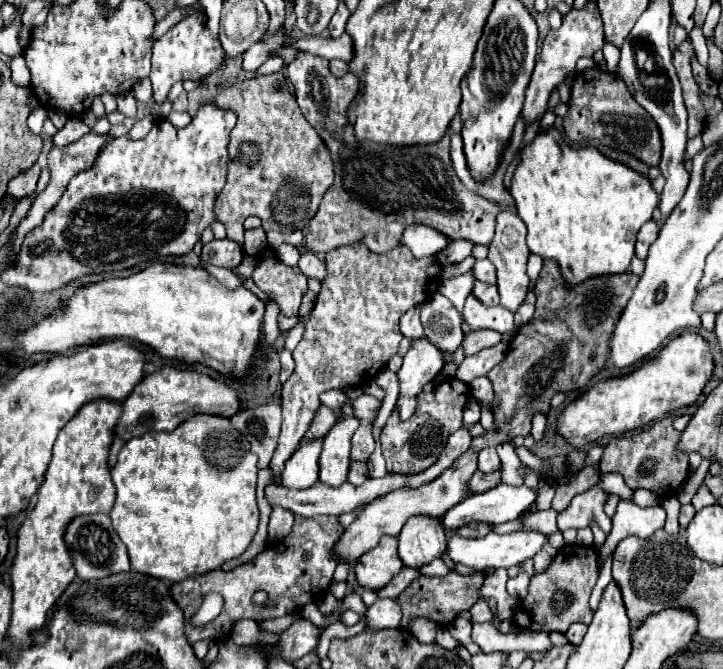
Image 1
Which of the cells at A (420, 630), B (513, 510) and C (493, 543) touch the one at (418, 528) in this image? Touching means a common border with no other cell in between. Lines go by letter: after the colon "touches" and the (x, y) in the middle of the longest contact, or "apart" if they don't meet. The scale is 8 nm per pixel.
A: apart
B: touches (443, 527)
C: touches (447, 542)

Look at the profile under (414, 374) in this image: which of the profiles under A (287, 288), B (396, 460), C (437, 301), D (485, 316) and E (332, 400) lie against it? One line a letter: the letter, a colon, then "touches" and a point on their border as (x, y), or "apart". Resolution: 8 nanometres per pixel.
A: apart
B: touches (414, 409)
C: touches (435, 342)
D: apart
E: apart

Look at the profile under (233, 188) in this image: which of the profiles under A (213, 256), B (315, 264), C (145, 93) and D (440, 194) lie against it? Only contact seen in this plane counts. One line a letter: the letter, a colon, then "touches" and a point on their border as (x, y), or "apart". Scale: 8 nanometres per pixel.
A: touches (234, 241)
B: apart
C: apart
D: touches (321, 139)

